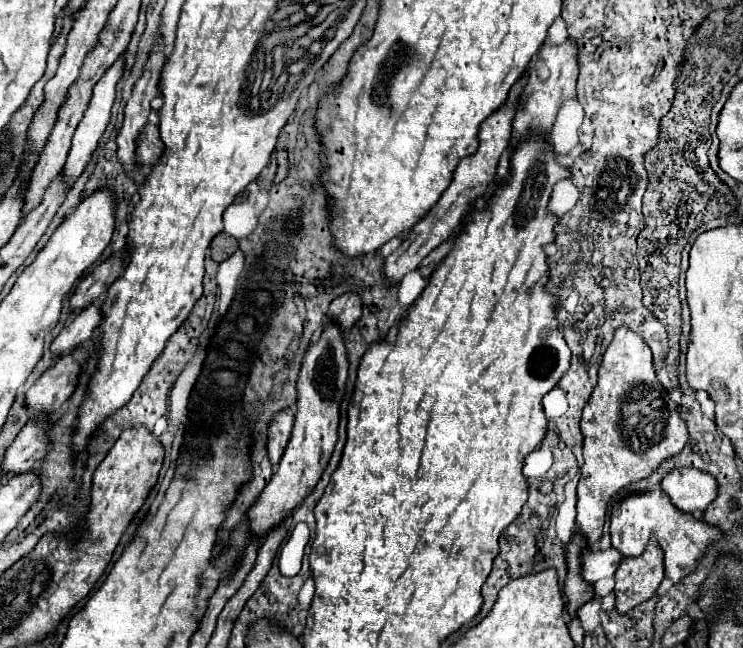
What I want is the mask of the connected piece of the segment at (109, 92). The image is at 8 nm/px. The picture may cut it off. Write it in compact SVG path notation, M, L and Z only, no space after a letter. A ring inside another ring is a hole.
M120 56L120 58L108 68L108 72L98 80L98 84L94 86L94 94L92 94L92 100L90 100L90 106L88 106L88 110L86 110L82 122L80 122L78 128L76 128L76 134L74 134L74 138L72 138L72 148L70 148L68 158L66 158L66 164L64 164L64 174L66 174L68 186L72 186L72 184L78 180L78 176L84 172L84 168L86 168L86 164L88 164L92 152L94 152L94 148L98 146L98 140L100 140L102 132L106 130L106 126L108 126L108 122L110 122L110 110L112 110L112 104L114 104L114 98L116 98L116 82L118 82L120 76L124 74L124 64L122 64L122 62L124 62L124 56Z

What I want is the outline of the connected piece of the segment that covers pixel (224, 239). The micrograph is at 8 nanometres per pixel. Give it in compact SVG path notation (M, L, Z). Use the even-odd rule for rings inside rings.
M226 232L218 234L214 240L212 240L212 246L210 246L210 256L214 262L224 262L226 258L230 258L234 252L238 250L238 240L228 236Z

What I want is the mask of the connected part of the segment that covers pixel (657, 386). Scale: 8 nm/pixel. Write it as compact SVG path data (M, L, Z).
M626 326L616 328L602 356L598 384L582 410L580 428L584 436L584 464L578 482L576 522L588 544L594 544L602 536L610 498L628 484L648 478L662 460L678 454L688 440L688 430L678 414L678 406L656 378L648 344Z

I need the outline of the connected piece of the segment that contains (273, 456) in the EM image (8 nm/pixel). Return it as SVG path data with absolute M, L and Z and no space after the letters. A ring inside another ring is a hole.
M282 410L276 414L272 426L270 426L270 438L268 438L268 458L272 466L278 466L286 444L292 434L292 424L294 424L294 412L292 410Z

